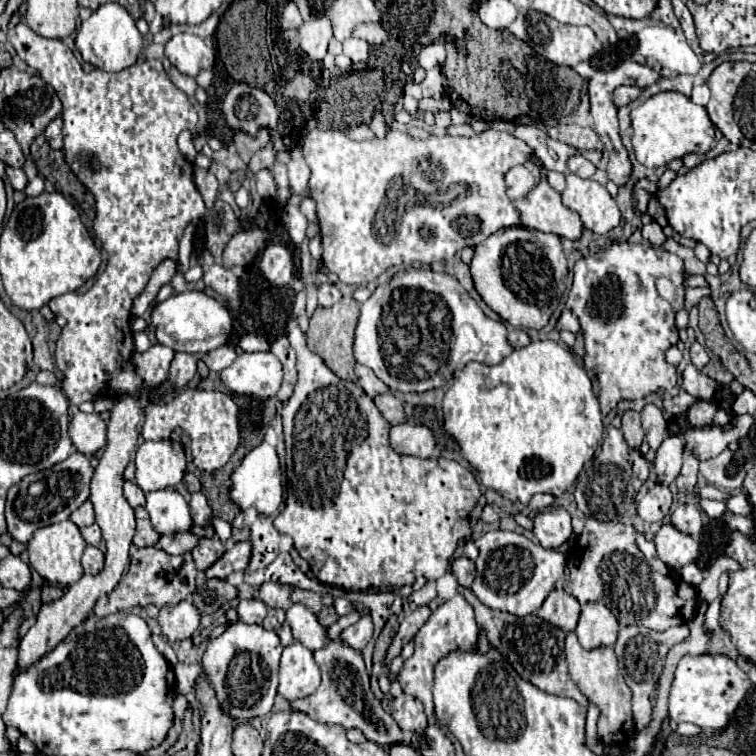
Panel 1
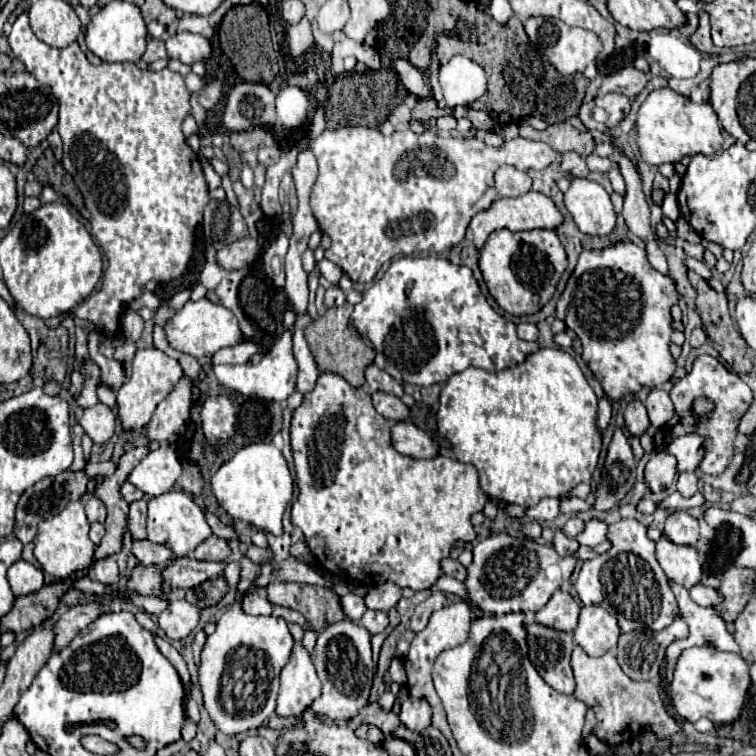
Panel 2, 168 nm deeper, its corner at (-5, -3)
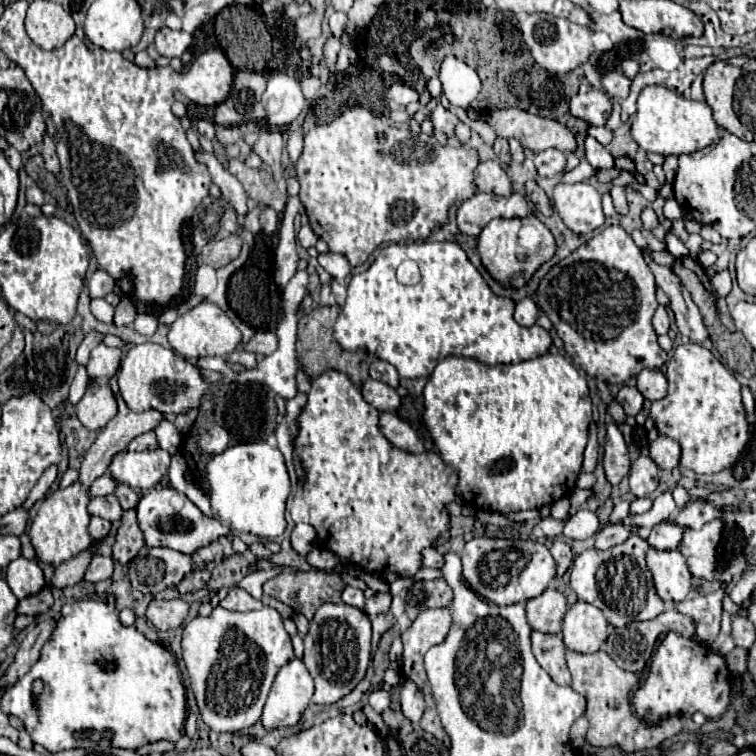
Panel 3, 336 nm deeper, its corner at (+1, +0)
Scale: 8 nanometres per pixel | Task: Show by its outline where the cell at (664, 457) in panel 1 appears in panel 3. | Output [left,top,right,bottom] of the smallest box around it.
[630,454,660,498]

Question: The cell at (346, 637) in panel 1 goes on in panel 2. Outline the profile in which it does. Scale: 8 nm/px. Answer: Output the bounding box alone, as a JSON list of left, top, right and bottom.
[358,609,388,635]

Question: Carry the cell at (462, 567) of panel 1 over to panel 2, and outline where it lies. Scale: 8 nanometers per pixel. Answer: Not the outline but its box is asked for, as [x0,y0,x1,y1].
[440,559,466,581]

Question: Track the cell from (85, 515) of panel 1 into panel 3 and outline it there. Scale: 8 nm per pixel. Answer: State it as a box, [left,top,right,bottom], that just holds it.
[88,494,122,522]

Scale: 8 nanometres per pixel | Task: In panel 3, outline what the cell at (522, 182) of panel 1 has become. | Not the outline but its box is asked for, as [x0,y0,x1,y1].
[476,162,512,196]

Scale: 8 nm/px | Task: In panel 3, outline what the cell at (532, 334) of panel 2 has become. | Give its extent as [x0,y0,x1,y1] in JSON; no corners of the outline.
[514,298,538,326]

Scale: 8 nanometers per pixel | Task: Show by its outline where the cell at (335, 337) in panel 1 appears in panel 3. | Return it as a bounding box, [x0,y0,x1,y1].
[296,306,368,384]

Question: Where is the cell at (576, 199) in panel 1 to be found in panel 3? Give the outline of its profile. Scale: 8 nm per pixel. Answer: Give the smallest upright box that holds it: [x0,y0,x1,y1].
[554,182,604,234]

